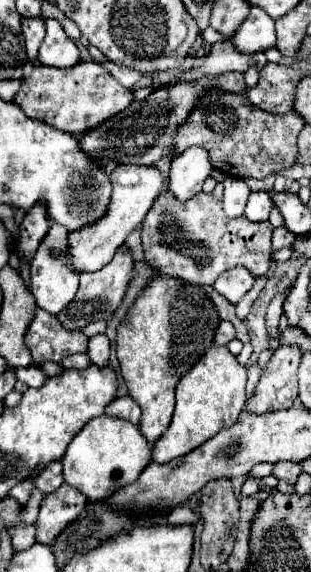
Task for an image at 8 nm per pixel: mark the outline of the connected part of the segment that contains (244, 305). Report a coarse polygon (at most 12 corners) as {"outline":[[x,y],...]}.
{"outline":[[271,258],[265,276],[255,281],[236,304],[236,315],[246,319],[267,280],[275,273],[277,263]]}

